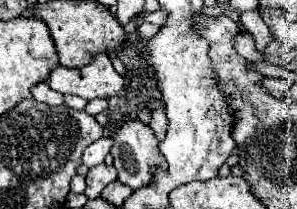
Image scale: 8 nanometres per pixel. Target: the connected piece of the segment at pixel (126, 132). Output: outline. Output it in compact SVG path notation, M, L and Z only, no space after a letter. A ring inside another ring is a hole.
M139 120L125 122L115 134L115 146L111 148L113 166L119 172L119 182L131 190L151 184L157 168L167 168L165 158L159 152L159 142L151 128Z

